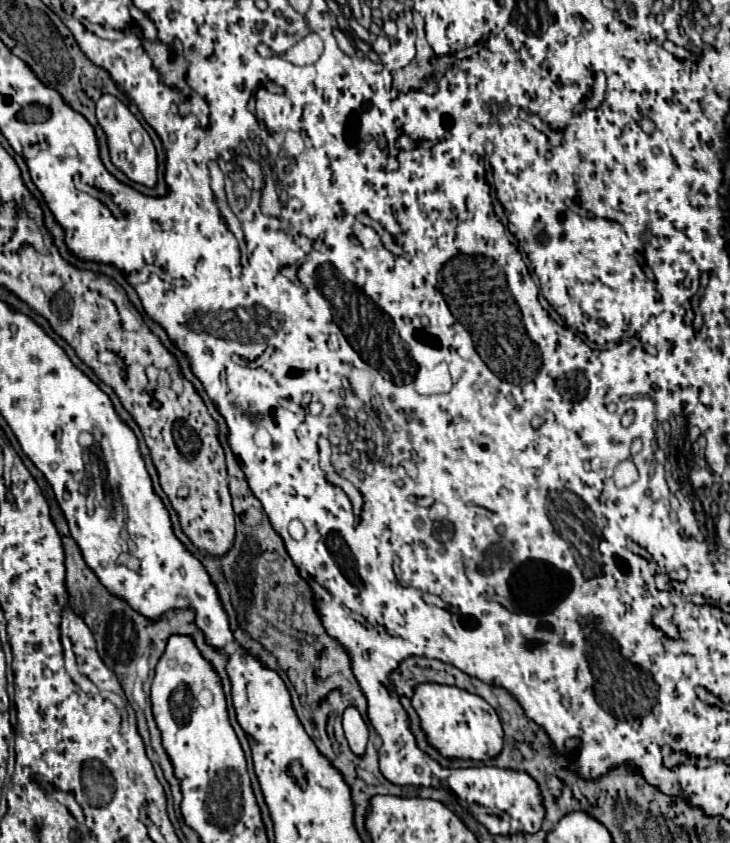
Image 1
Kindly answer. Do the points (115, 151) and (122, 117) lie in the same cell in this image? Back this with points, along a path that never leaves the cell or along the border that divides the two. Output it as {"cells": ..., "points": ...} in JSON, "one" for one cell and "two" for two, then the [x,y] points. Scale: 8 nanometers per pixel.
{"cells":"one","points":[[116,134]]}

